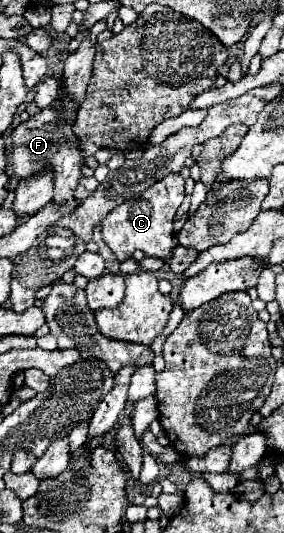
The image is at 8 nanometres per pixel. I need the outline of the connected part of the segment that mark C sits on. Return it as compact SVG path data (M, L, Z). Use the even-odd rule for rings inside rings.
M171 173L163 177L163 181L157 181L149 189L145 189L139 199L125 201L123 205L115 207L109 215L103 217L103 239L111 247L111 251L117 255L119 261L125 261L133 255L135 249L145 251L149 257L157 259L169 259L173 251L173 217L179 205L183 203L185 187L183 177L179 173Z

